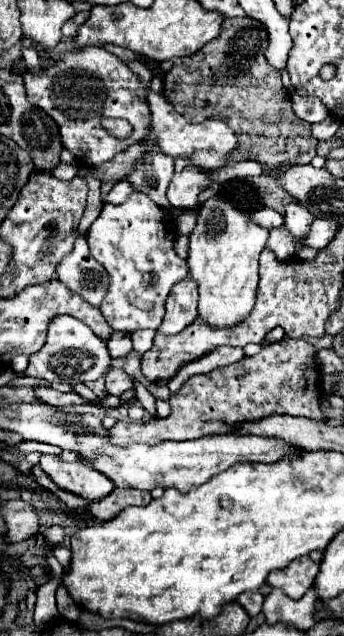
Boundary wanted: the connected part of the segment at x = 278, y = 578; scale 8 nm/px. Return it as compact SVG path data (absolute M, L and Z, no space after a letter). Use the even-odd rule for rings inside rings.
M302 557L292 561L282 571L272 571L268 575L268 583L276 589L282 589L288 597L300 599L312 587L318 569L318 563L314 563L310 557Z

